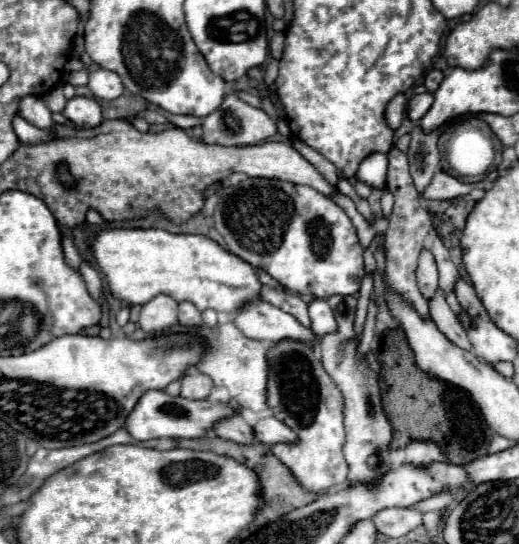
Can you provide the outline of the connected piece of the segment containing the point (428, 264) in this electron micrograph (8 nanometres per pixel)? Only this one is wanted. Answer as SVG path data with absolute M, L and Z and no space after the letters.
M424 247L422 253L420 253L416 277L418 277L420 293L422 293L426 299L430 299L430 297L434 295L434 291L438 289L438 269L436 269L434 255L430 253L428 247Z

